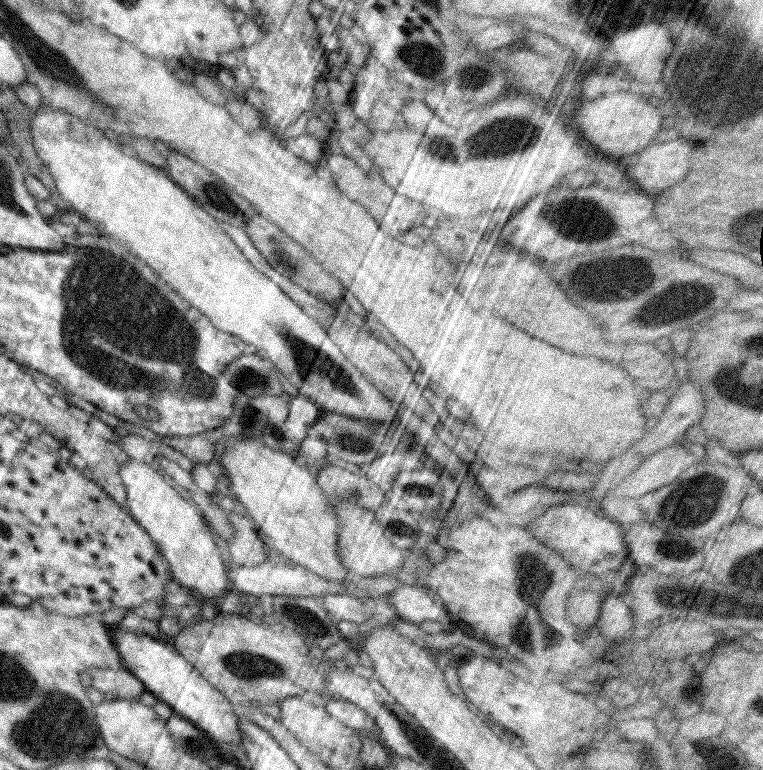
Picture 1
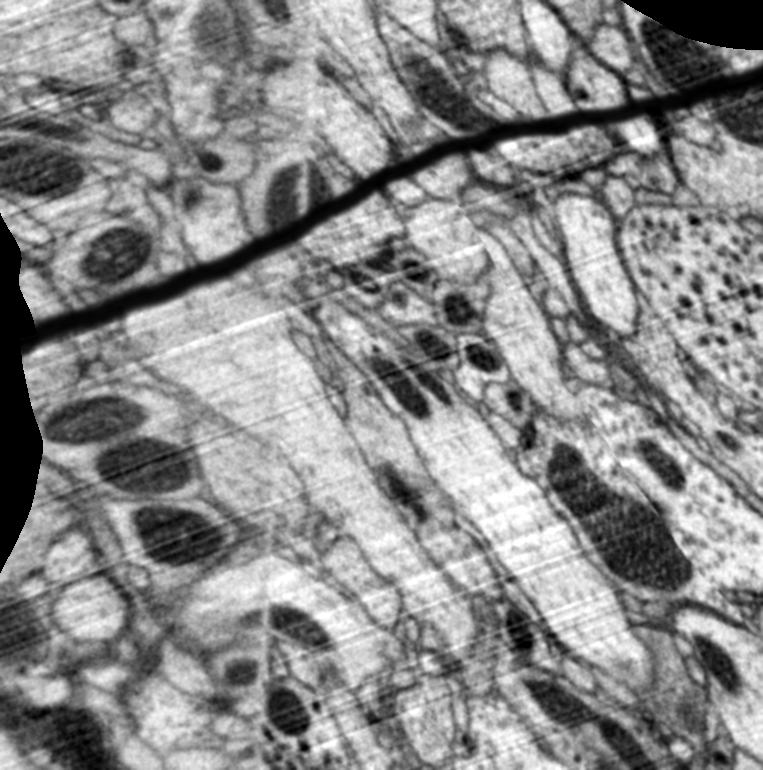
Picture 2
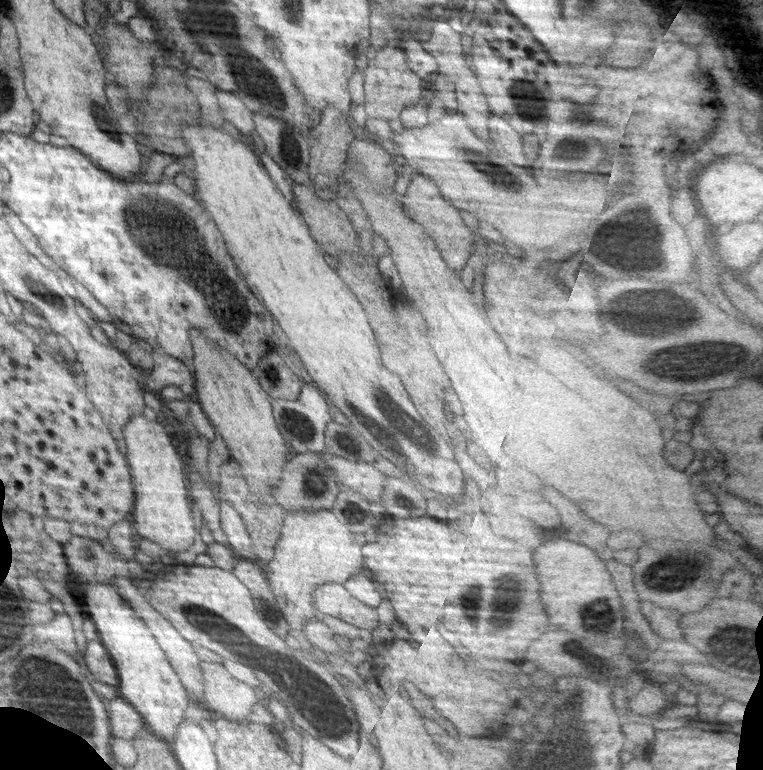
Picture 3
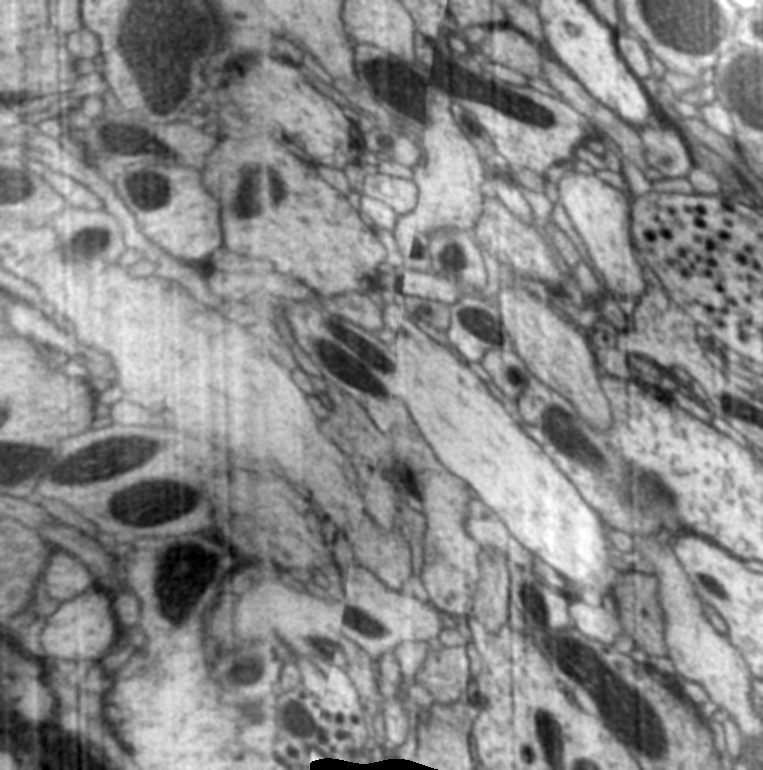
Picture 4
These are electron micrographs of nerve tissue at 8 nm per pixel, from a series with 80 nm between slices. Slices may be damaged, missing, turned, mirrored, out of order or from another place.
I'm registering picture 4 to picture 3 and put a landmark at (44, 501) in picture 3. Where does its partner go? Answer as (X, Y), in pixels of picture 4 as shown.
(716, 208)

